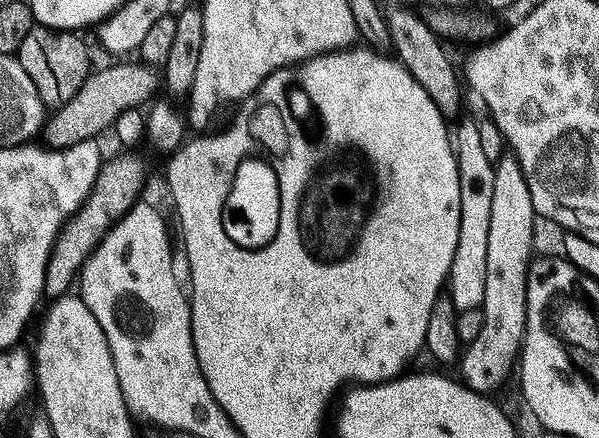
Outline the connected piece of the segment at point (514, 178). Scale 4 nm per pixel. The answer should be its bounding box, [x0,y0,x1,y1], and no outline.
[460,153,534,394]

